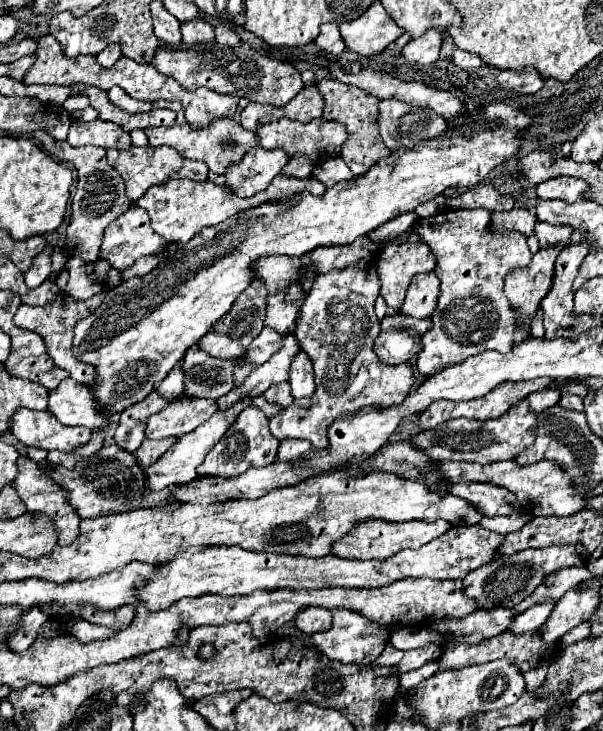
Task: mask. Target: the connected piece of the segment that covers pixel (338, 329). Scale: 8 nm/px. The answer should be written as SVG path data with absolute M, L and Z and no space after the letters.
M356 263L342 271L330 271L314 281L298 313L294 335L302 351L306 351L314 363L316 391L312 397L296 399L282 415L270 419L270 431L276 439L298 437L310 441L318 449L326 449L326 427L330 427L334 419L354 415L364 407L398 407L408 397L414 385L412 367L408 363L400 367L382 365L372 351L374 339L380 333L380 323L374 315L378 291L378 275L376 269L370 269L370 263Z

